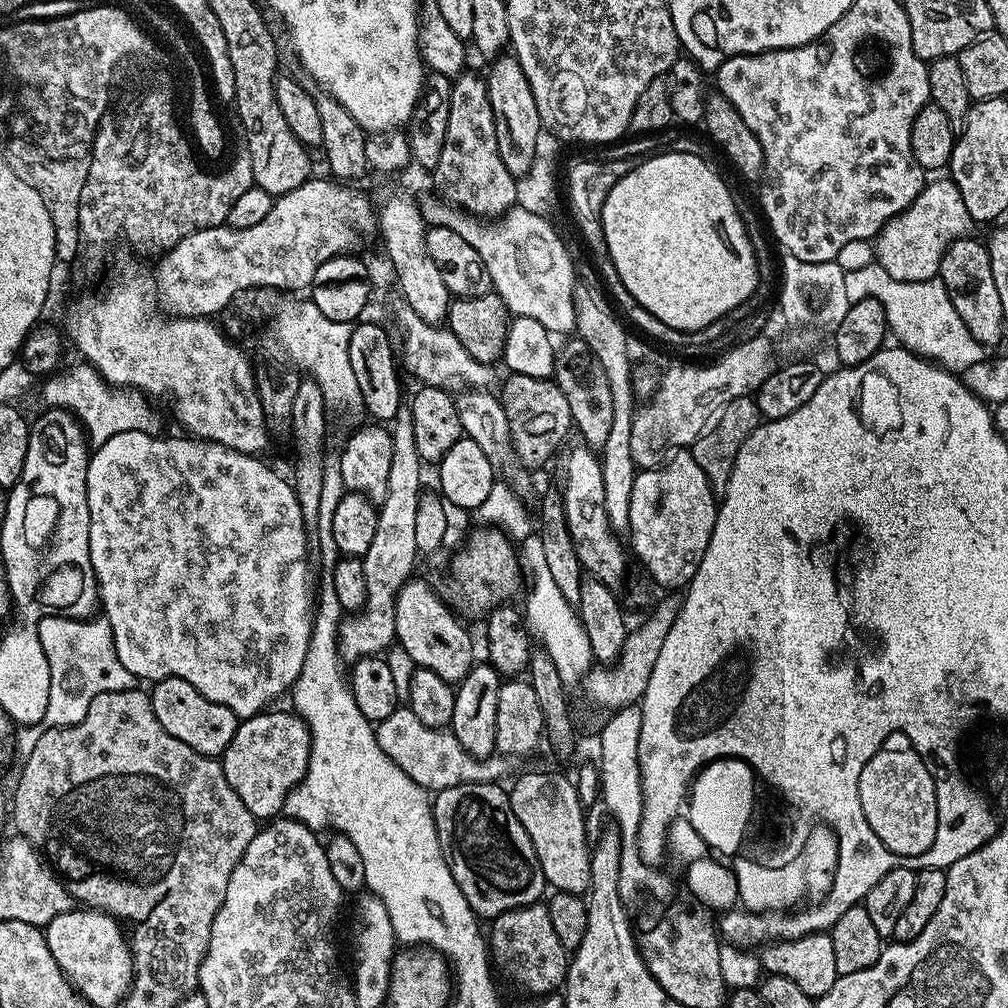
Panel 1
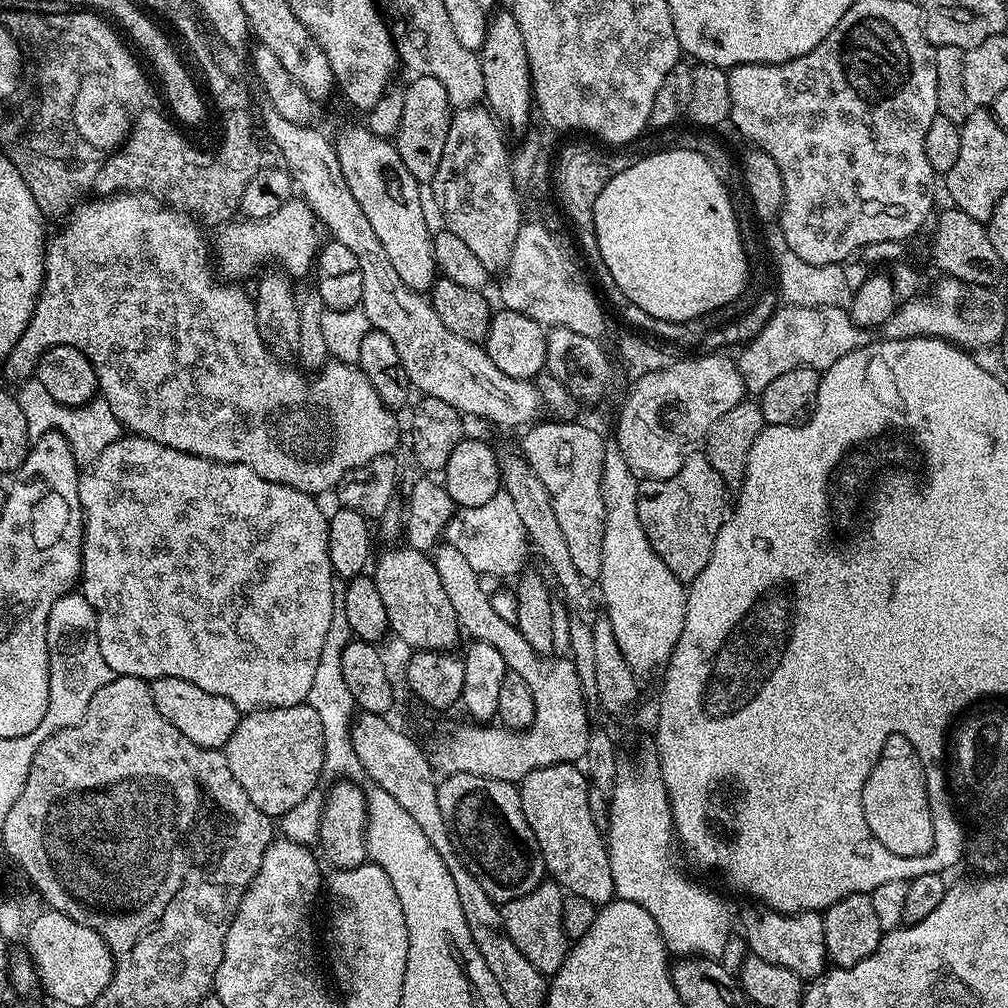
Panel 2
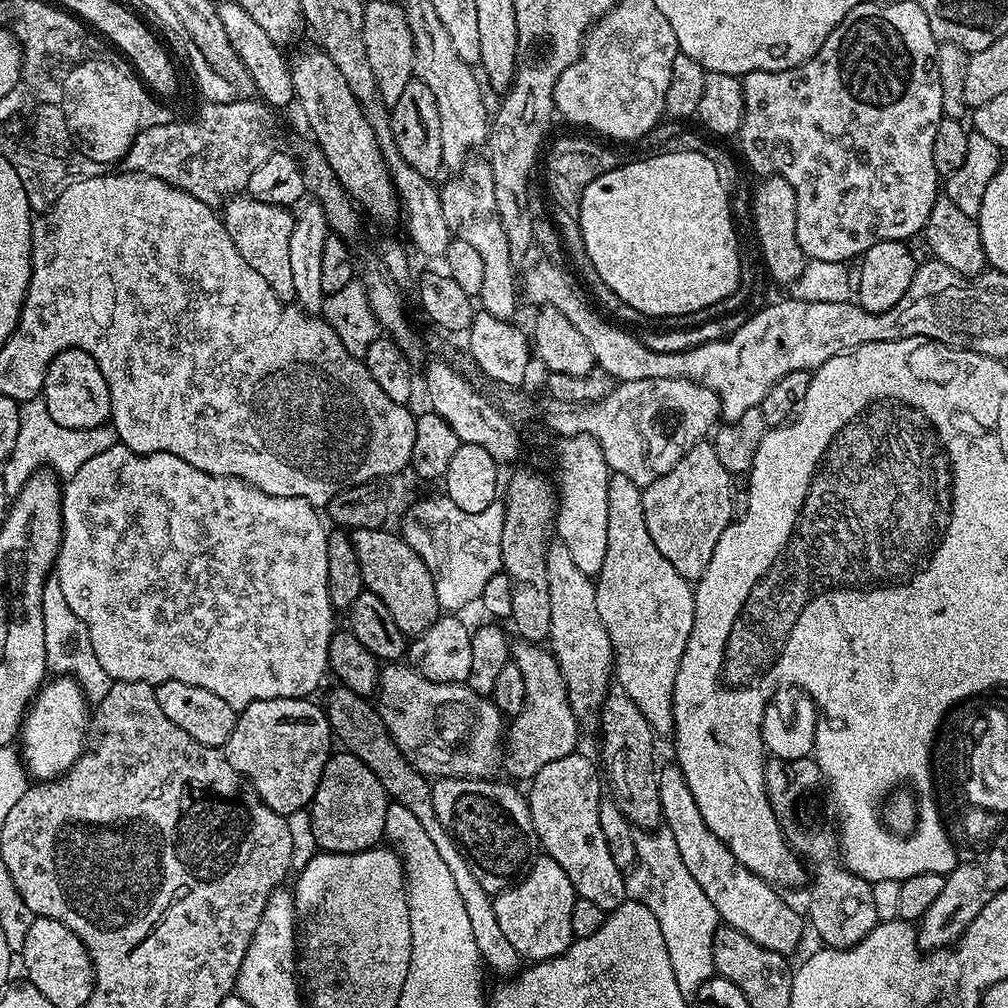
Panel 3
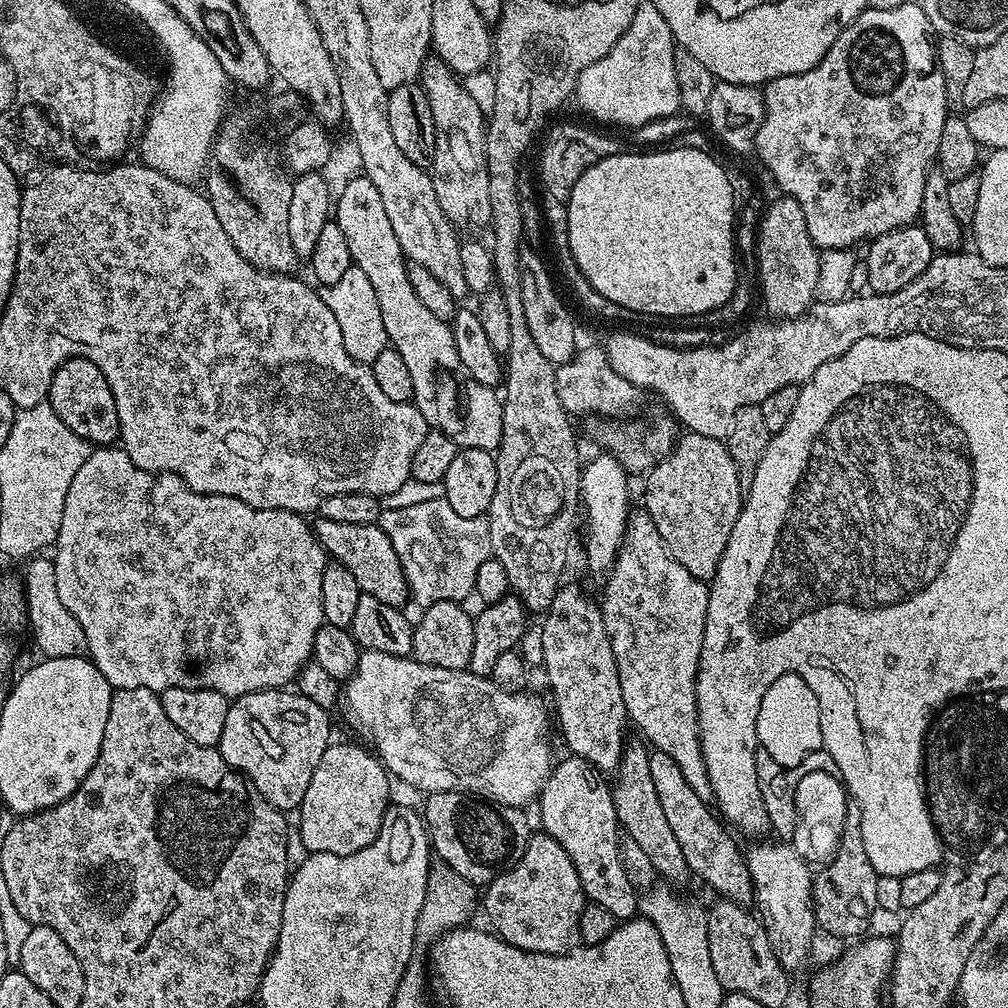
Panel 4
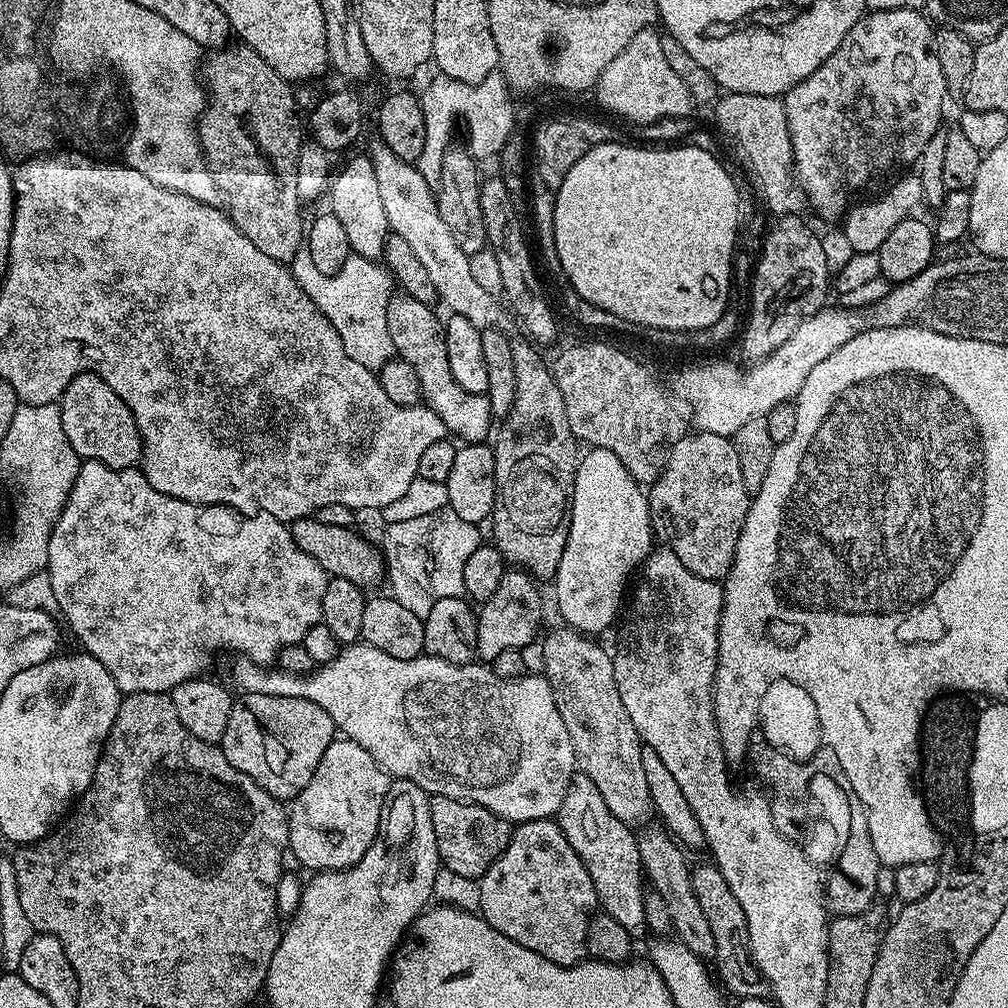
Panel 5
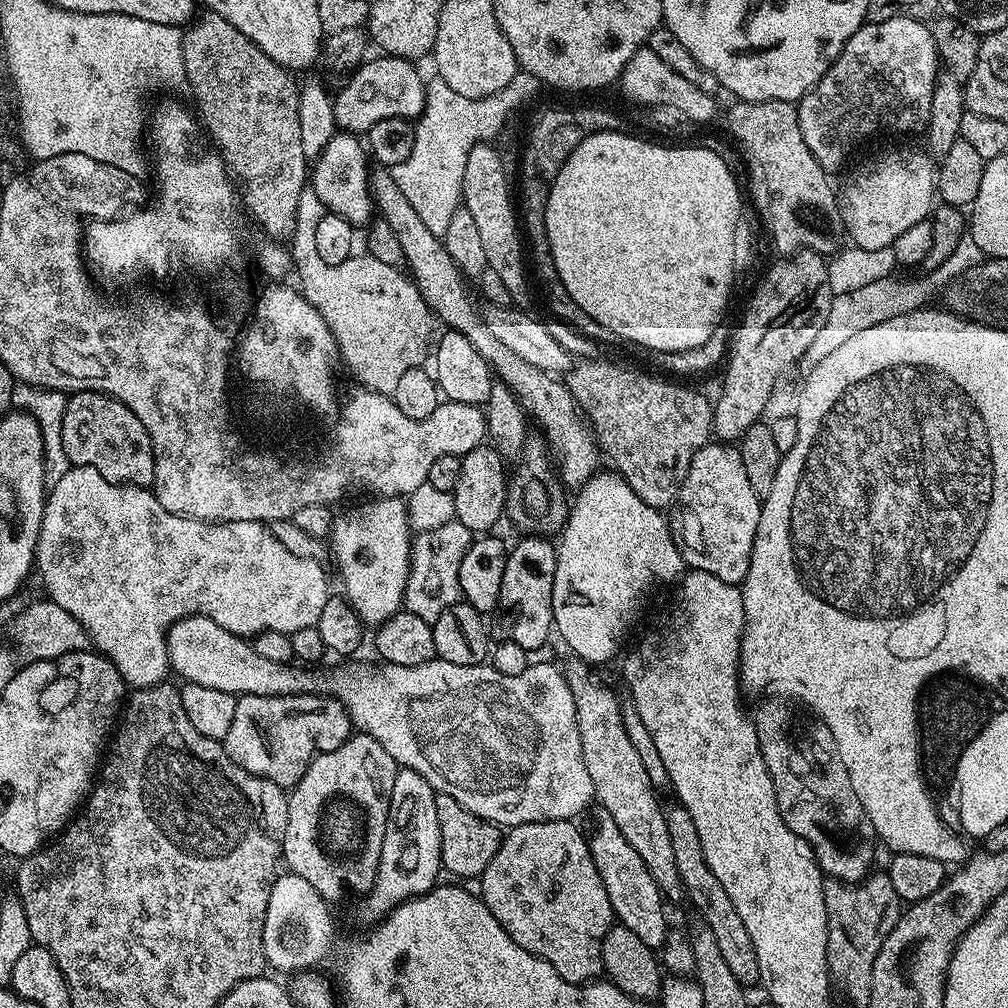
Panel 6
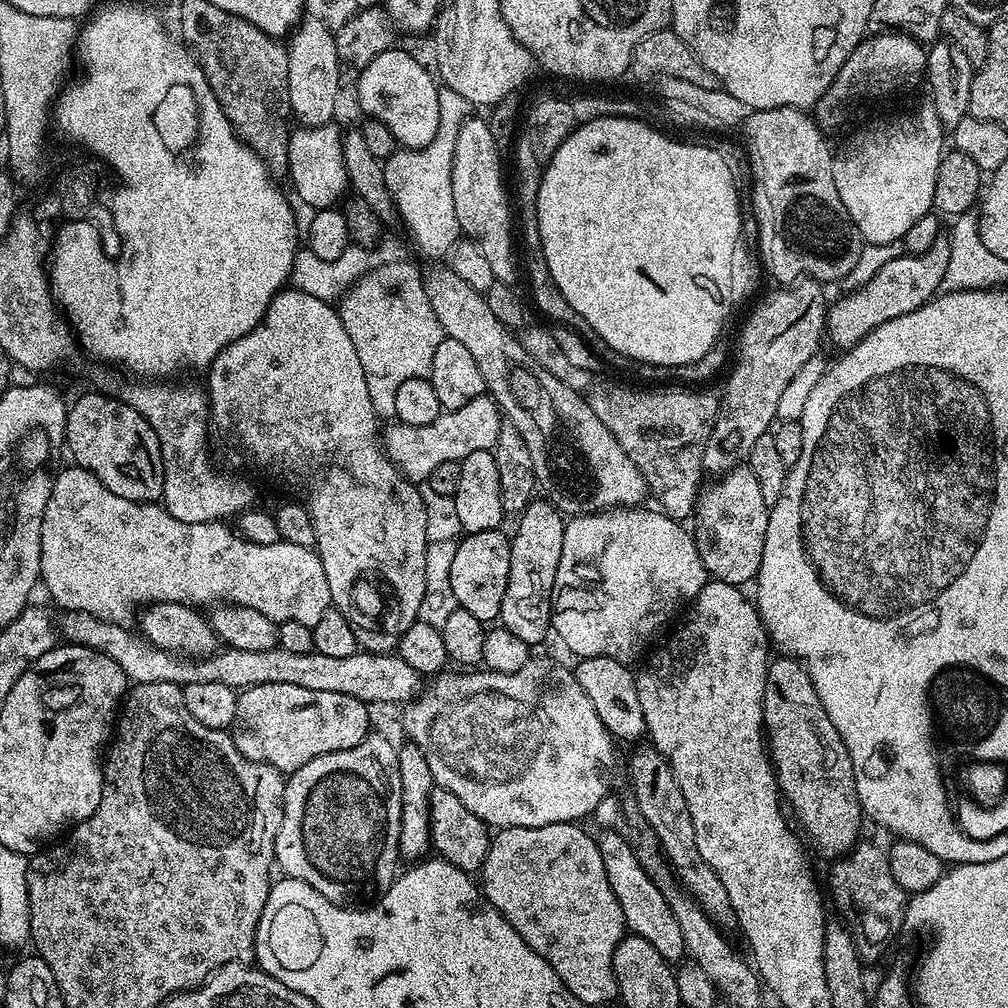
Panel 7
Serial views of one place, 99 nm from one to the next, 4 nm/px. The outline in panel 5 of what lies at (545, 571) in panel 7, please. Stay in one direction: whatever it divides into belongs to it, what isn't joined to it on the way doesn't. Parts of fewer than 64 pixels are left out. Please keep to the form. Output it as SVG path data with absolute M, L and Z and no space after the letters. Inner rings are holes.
M523 570L505 571L498 590L479 605L476 625L478 646L476 655L481 661L491 662L506 650L527 649L527 644L536 636L540 619L544 616L544 600L540 597L541 585Z

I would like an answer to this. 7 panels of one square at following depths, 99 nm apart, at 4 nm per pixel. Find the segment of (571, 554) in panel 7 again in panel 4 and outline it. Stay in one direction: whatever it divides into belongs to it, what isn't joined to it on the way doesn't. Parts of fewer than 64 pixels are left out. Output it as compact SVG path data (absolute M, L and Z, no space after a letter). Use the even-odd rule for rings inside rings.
M599 454L583 465L580 474L580 499L582 516L588 519L588 533L584 536L584 560L592 572L607 573L616 561L624 531L628 525L628 480L629 473L607 454Z

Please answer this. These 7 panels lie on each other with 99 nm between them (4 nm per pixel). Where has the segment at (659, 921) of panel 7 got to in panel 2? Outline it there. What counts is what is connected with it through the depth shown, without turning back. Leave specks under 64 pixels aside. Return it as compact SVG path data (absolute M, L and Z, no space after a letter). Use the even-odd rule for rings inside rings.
M576 764L542 766L542 770L534 770L526 774L526 778L519 781L518 787L522 814L526 814L526 822L530 830L534 830L534 838L538 838L547 875L555 880L565 893L586 898L586 902L597 906L609 904L616 896L614 874L610 874L610 858L605 837L591 817L587 775Z

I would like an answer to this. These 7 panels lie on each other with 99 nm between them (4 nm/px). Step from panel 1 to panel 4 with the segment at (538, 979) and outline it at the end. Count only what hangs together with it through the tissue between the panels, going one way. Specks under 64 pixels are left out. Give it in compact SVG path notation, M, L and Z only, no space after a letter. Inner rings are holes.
M540 830L529 835L528 845L522 858L512 868L494 877L482 892L482 908L488 915L491 931L495 932L507 944L518 946L527 952L561 956L581 947L580 911L584 909L586 897L582 890L582 882L578 878L578 870L574 870L574 862L570 862L570 854L554 842L548 833Z

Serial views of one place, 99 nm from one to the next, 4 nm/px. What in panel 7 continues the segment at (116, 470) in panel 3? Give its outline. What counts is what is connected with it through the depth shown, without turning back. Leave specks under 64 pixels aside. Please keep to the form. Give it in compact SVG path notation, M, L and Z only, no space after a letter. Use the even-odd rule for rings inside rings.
M79 466L71 467L55 473L52 481L50 502L46 506L46 514L42 518L40 580L42 581L42 588L44 584L45 590L52 595L53 602L58 606L57 609L69 612L85 612L91 616L97 616L103 620L119 624L127 621L128 612L134 611L133 613L135 613L149 604L178 602L189 606L202 606L200 604L216 606L221 602L227 602L238 606L246 606L250 610L258 610L258 614L266 614L266 618L275 620L277 625L289 620L290 622L302 622L302 626L310 626L312 628L321 620L322 614L326 614L326 610L332 607L330 585L326 582L326 570L322 570L320 556L315 550L283 542L274 546L258 546L254 542L247 540L246 537L241 536L235 527L229 526L224 522L213 522L210 524L206 522L198 522L197 524L194 522L178 522L178 518L170 515L167 508L159 503L149 502L143 504L130 498L118 498L118 494L114 494L110 490L106 490L106 486L102 486L102 482L94 473L87 472L86 469Z

